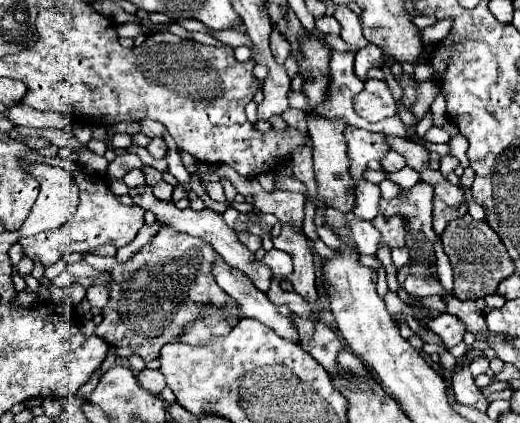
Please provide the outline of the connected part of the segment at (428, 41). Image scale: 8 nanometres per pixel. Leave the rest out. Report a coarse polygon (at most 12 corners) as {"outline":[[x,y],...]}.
{"outline":[[435,22],[421,30],[421,42],[425,46],[437,44],[447,36],[451,22]]}

